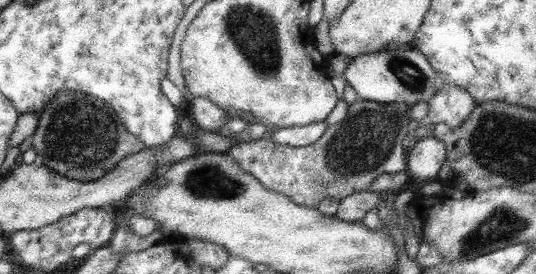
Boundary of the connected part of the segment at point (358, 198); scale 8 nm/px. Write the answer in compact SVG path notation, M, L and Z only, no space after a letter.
M375 189L350 193L341 198L335 214L342 222L360 222L371 208L378 207L382 202L381 192Z

